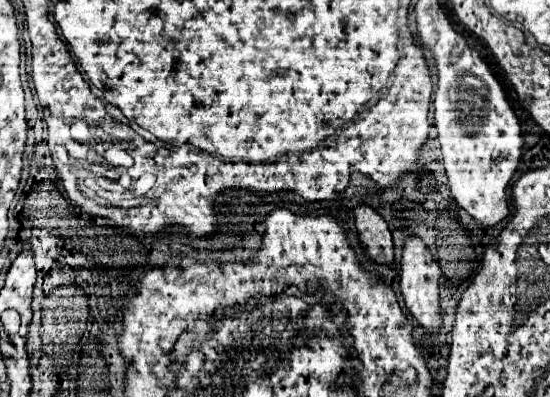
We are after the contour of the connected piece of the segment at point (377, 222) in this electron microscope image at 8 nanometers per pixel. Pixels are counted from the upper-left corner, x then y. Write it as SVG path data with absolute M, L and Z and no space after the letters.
M369 205L355 207L355 225L359 231L361 243L367 247L367 253L377 263L393 261L393 239L387 227L387 221Z

